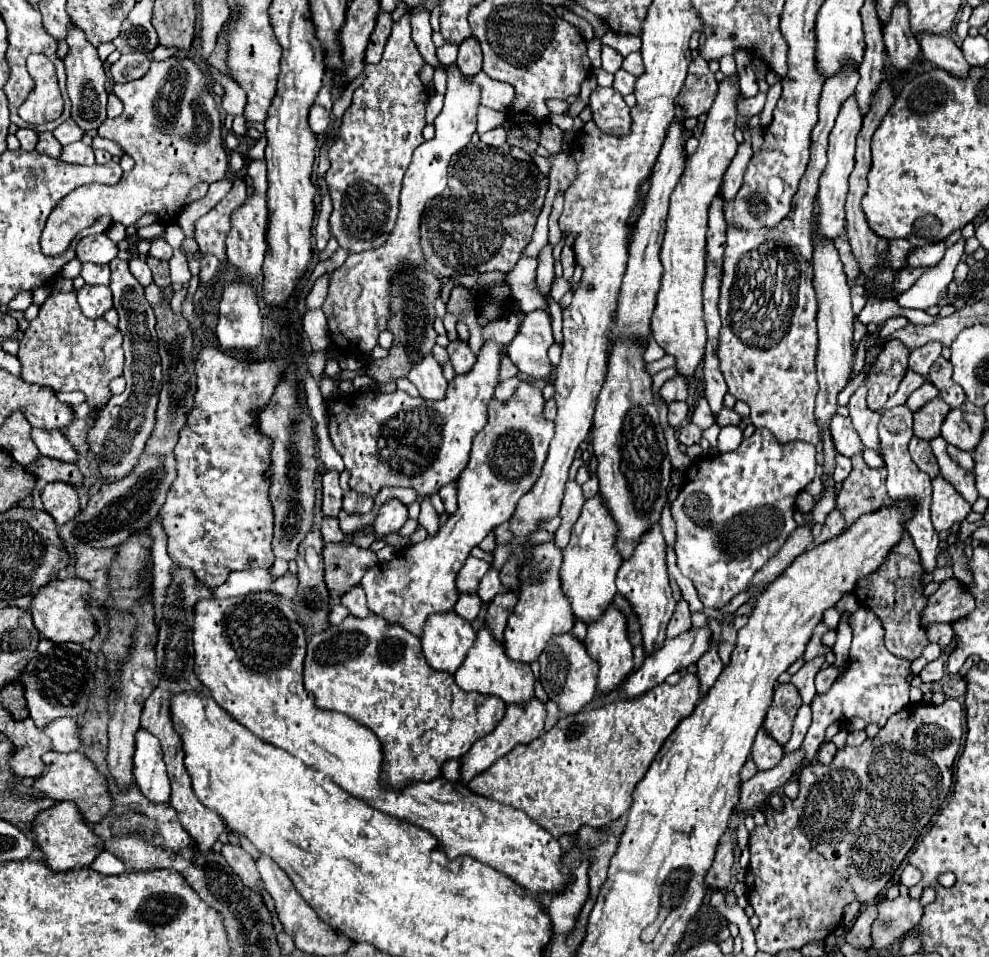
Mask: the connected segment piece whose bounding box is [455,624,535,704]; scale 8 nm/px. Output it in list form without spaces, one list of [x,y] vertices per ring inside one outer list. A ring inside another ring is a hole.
[[[487,624],[481,626],[481,630],[477,632],[477,640],[473,642],[473,646],[467,652],[465,662],[459,666],[459,670],[455,672],[455,682],[467,690],[467,692],[481,692],[481,694],[495,694],[499,696],[505,704],[511,702],[525,702],[533,696],[533,672],[531,666],[525,662],[517,662],[511,660],[505,652],[503,642],[499,642]]]

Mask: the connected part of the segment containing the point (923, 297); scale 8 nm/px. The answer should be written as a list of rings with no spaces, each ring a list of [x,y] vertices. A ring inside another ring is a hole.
[[[965,238],[957,240],[951,248],[947,248],[943,260],[935,268],[927,270],[907,292],[897,296],[899,306],[917,310],[927,310],[931,306],[937,306],[941,300],[941,292],[953,280],[953,270],[959,264],[963,252],[965,252]]]

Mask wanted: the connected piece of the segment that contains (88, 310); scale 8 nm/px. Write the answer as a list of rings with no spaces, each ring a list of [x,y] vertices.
[[[83,286],[79,290],[79,306],[87,318],[99,318],[113,306],[109,286]]]

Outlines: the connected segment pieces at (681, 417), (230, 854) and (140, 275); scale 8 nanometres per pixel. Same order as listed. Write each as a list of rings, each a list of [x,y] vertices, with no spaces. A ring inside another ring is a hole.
[[[671,402],[669,404],[669,424],[673,428],[681,426],[687,420],[689,414],[689,404],[687,402]]]
[[[223,844],[223,856],[227,860],[227,864],[235,870],[237,876],[243,878],[245,886],[253,888],[253,890],[259,890],[259,882],[261,882],[261,876],[257,874],[257,868],[255,868],[255,862],[251,858],[249,852],[245,852],[241,846],[237,844]]]
[[[141,256],[131,258],[129,260],[129,268],[131,268],[131,274],[139,280],[141,286],[149,286],[153,282],[153,276],[151,276],[151,270],[149,270],[145,258],[141,258]]]

